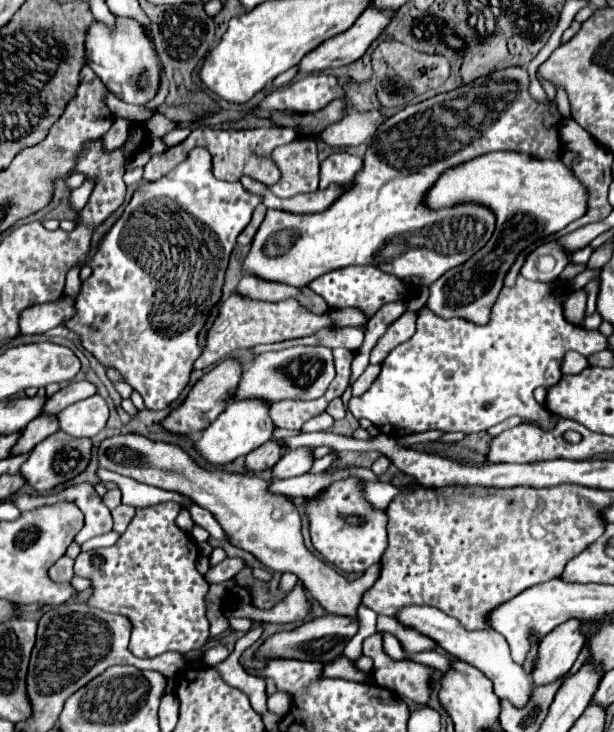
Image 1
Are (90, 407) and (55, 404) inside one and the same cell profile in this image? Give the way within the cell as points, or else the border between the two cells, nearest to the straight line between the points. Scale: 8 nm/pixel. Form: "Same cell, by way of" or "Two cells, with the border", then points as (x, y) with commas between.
Two cells, with the border (58, 416), (64, 409), (66, 409), (66, 407), (72, 405), (72, 403), (77, 403), (82, 399), (89, 398), (97, 394)

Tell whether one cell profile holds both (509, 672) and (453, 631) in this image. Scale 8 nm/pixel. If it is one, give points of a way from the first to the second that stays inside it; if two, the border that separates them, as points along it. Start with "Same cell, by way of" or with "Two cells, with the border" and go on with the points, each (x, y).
Same cell, by way of (478, 652)

